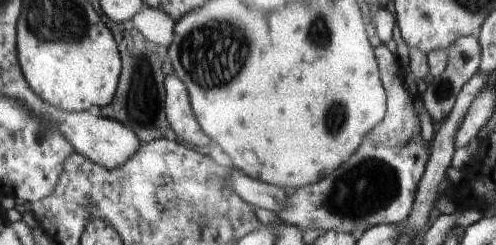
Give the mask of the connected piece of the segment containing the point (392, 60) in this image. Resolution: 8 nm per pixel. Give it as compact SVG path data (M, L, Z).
M381 43L374 49L374 54L377 60L377 67L379 68L379 75L381 78L381 85L385 90L386 110L384 118L370 131L369 138L373 140L376 145L390 145L392 147L408 144L414 137L420 135L420 119L418 113L414 109L414 102L410 102L409 94L404 90L404 82L398 68L398 58L396 53L390 51L387 45Z

